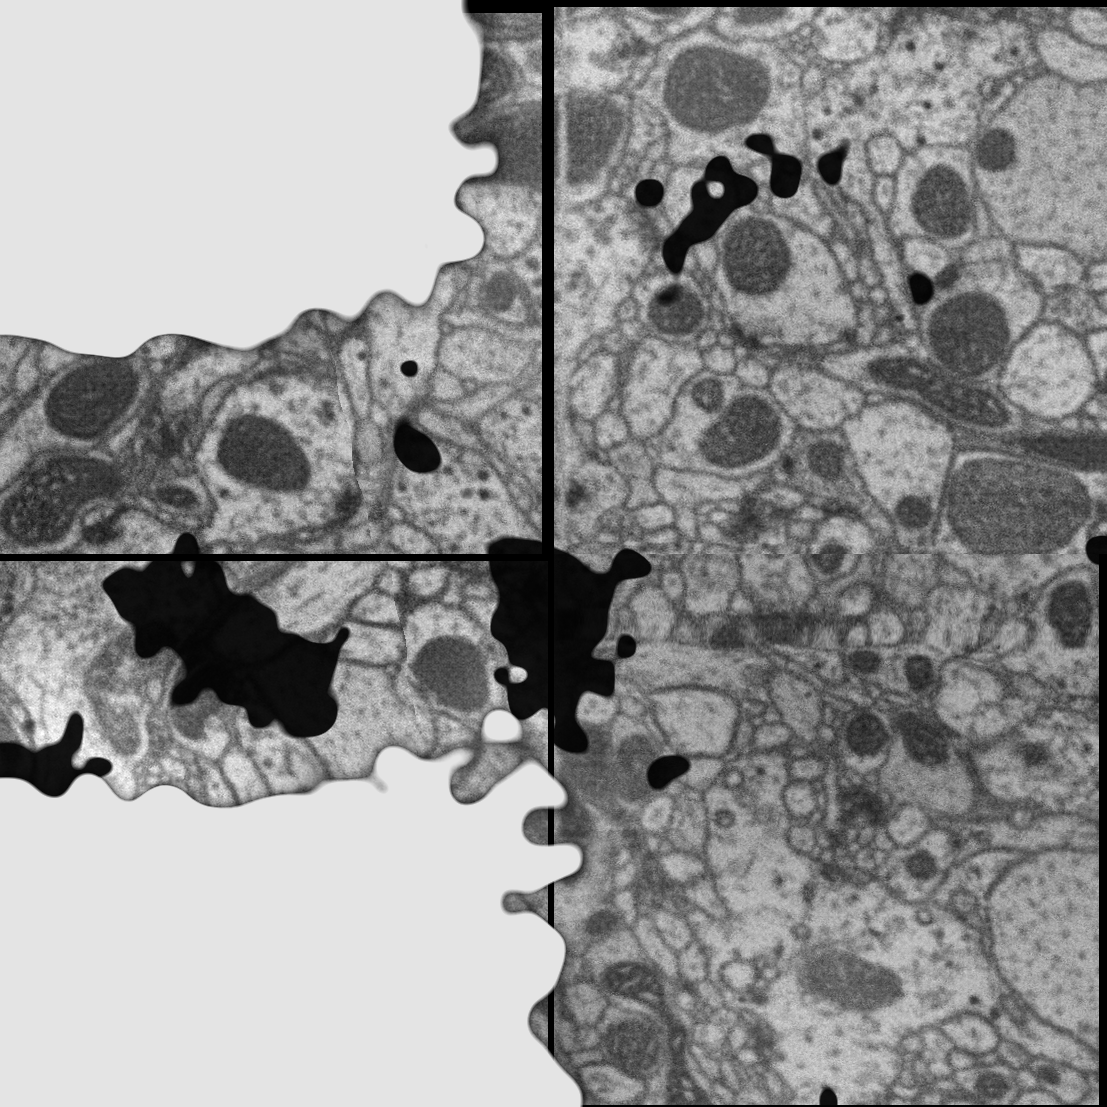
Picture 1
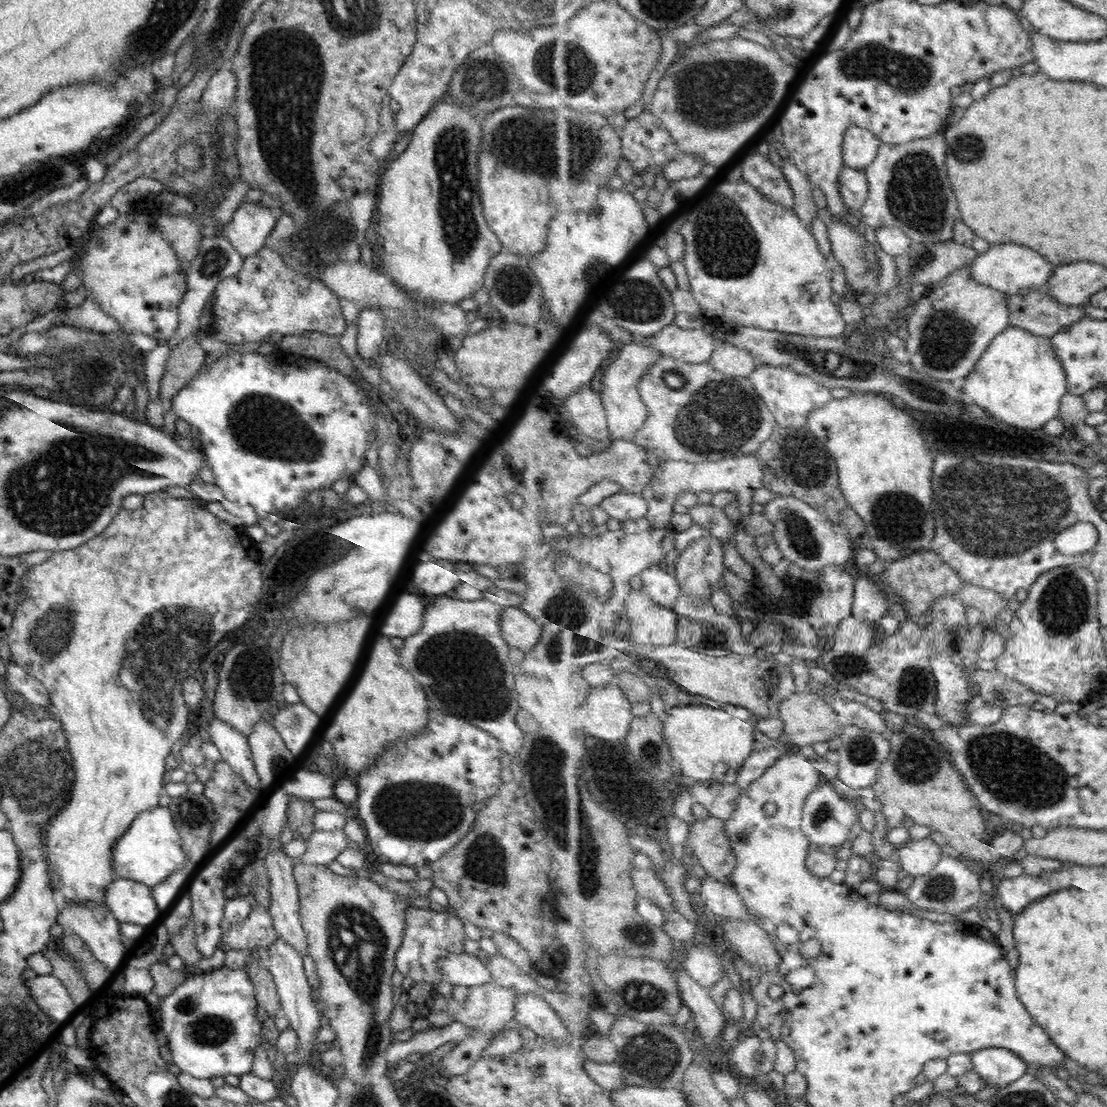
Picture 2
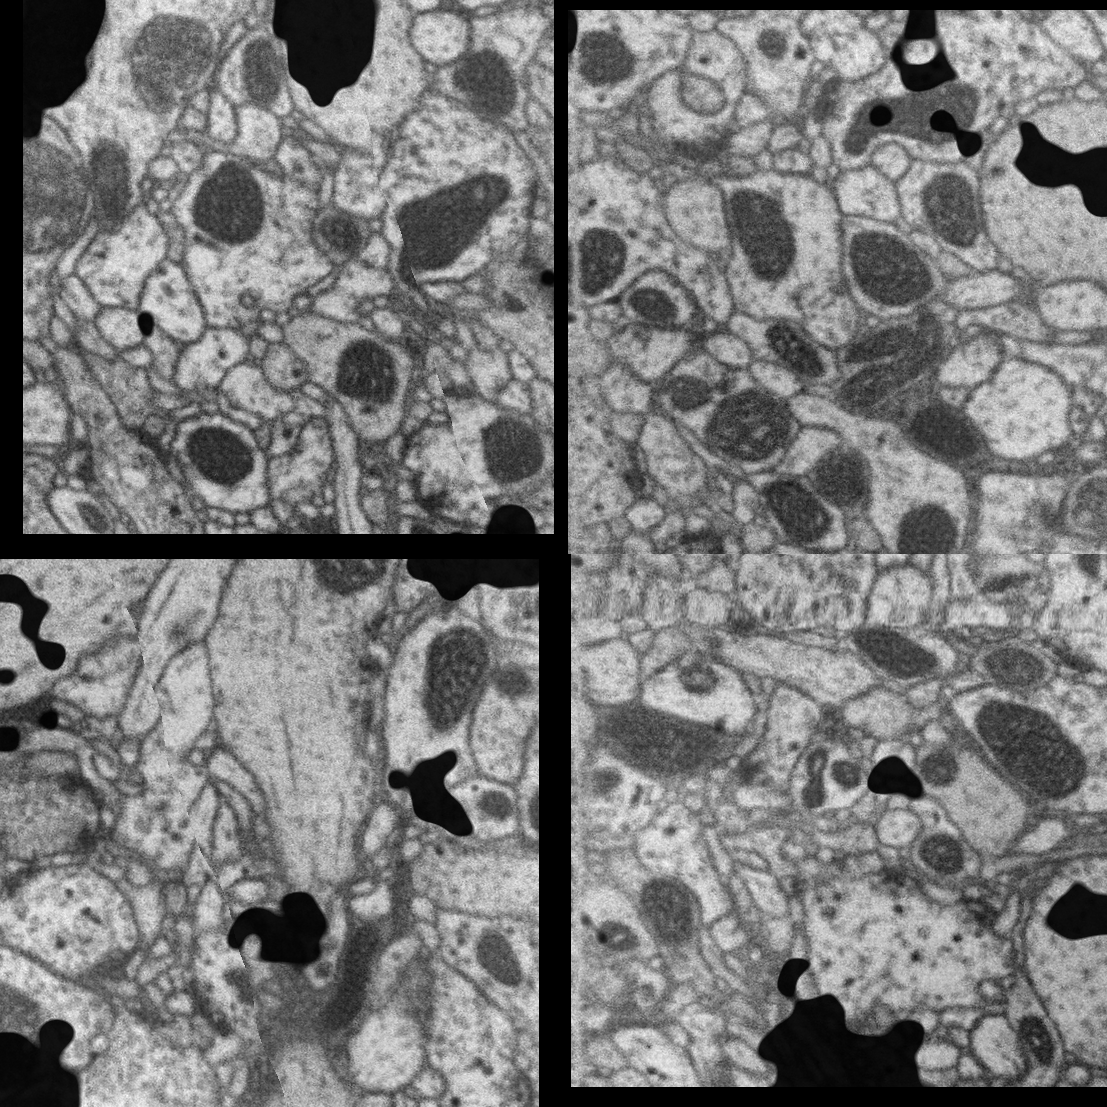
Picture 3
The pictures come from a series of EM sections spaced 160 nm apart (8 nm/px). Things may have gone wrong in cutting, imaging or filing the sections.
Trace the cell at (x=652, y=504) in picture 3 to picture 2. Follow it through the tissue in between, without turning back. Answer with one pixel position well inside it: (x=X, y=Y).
(x=624, y=507)

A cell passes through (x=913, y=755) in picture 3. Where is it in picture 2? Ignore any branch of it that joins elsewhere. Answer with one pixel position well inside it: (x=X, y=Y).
(x=862, y=751)

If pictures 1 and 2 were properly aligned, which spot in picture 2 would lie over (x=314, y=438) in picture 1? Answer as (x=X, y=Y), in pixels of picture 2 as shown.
(x=326, y=416)

